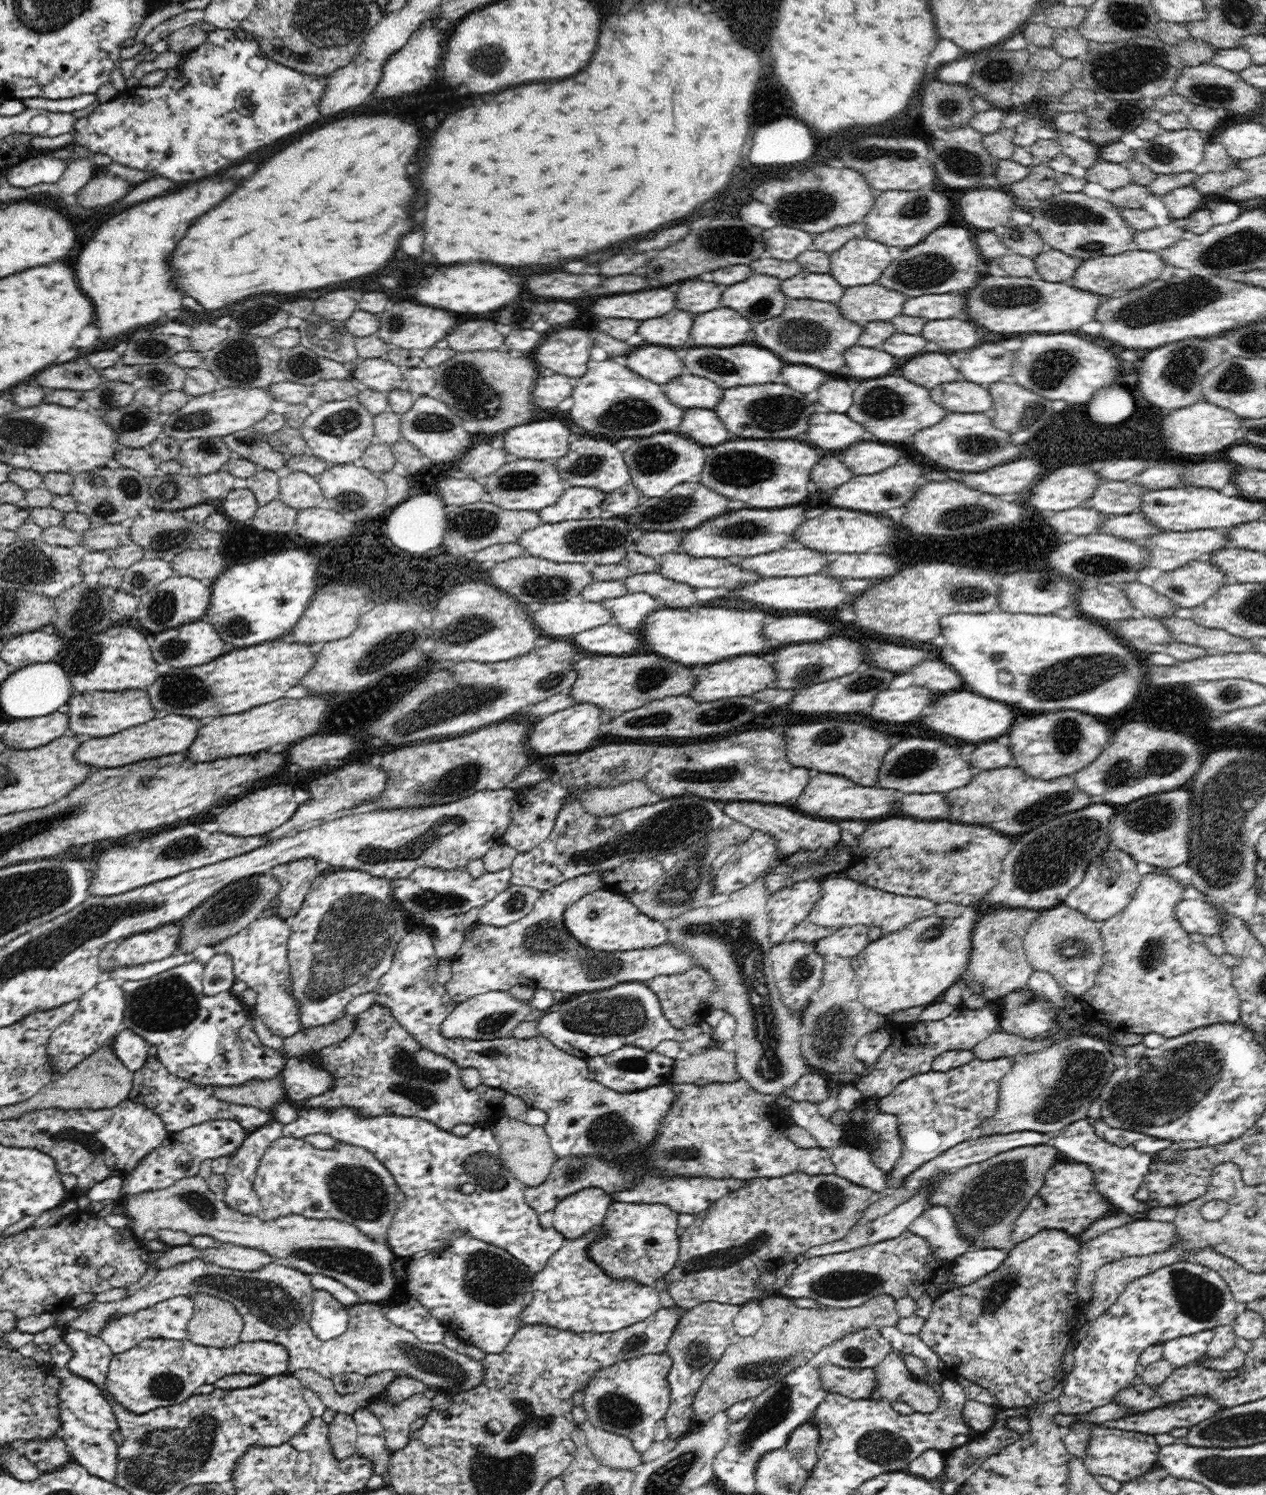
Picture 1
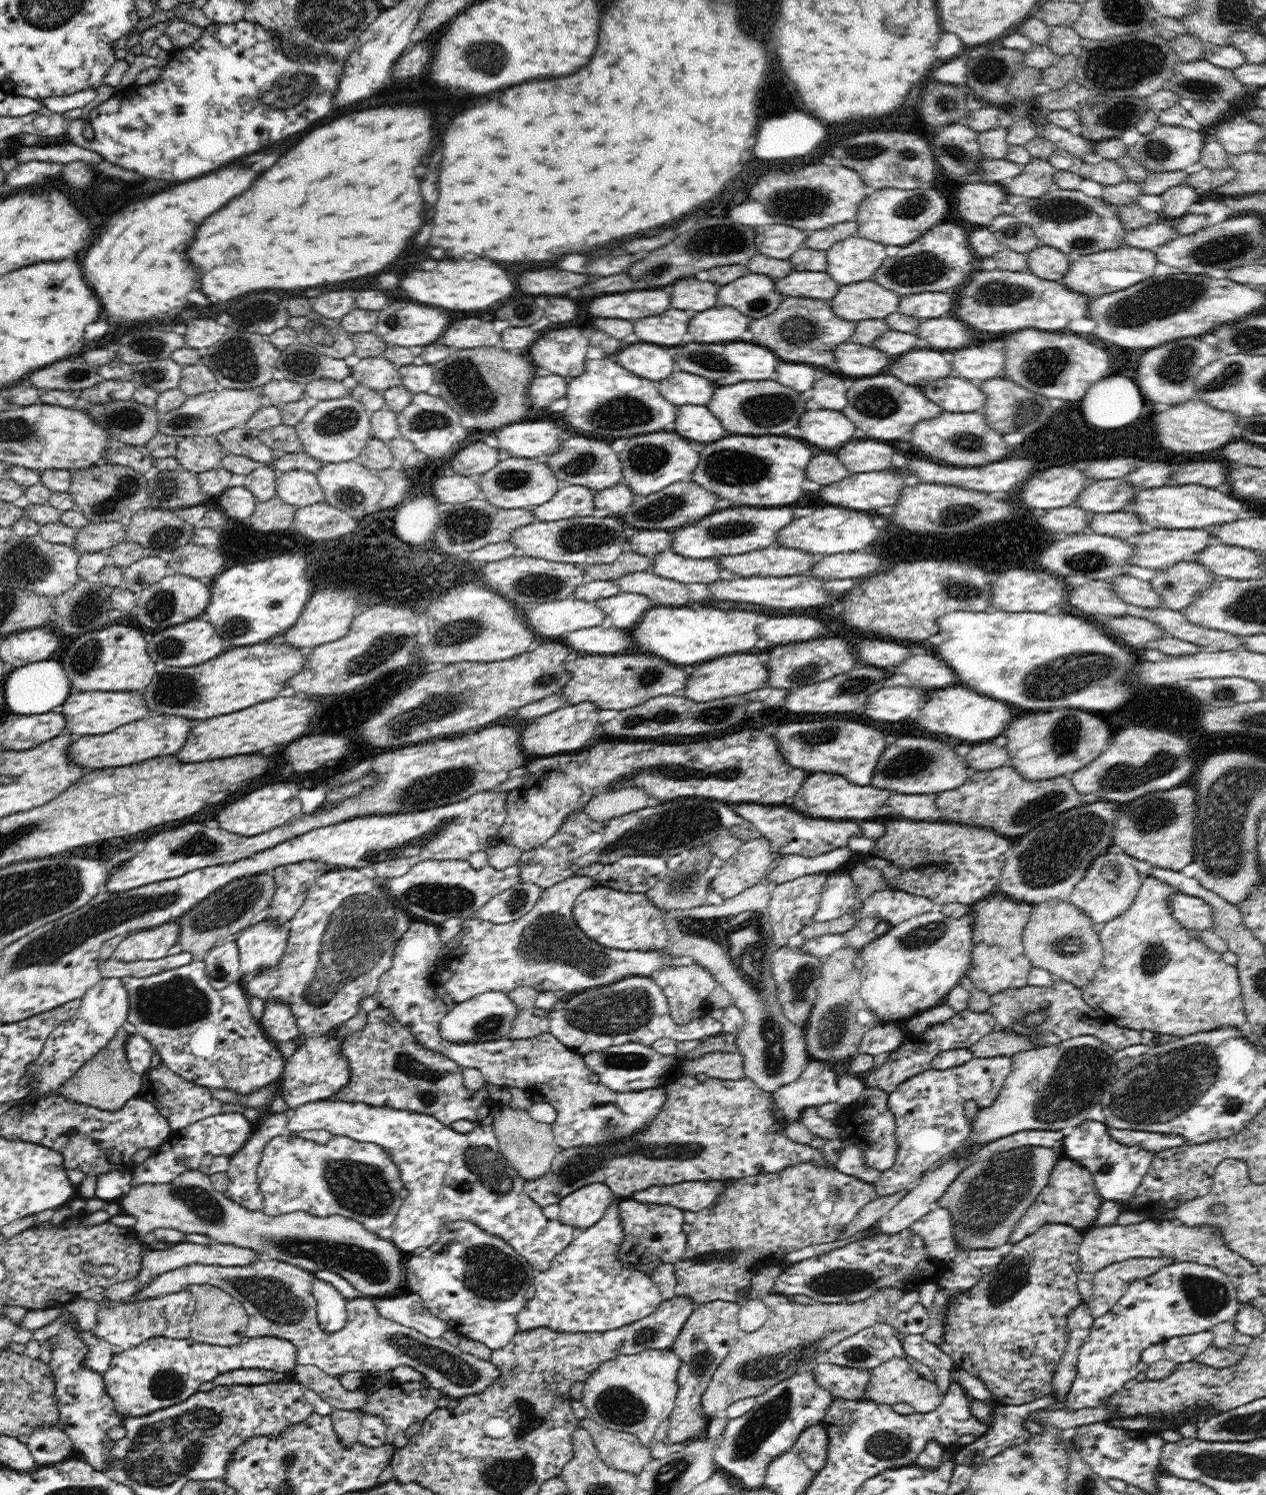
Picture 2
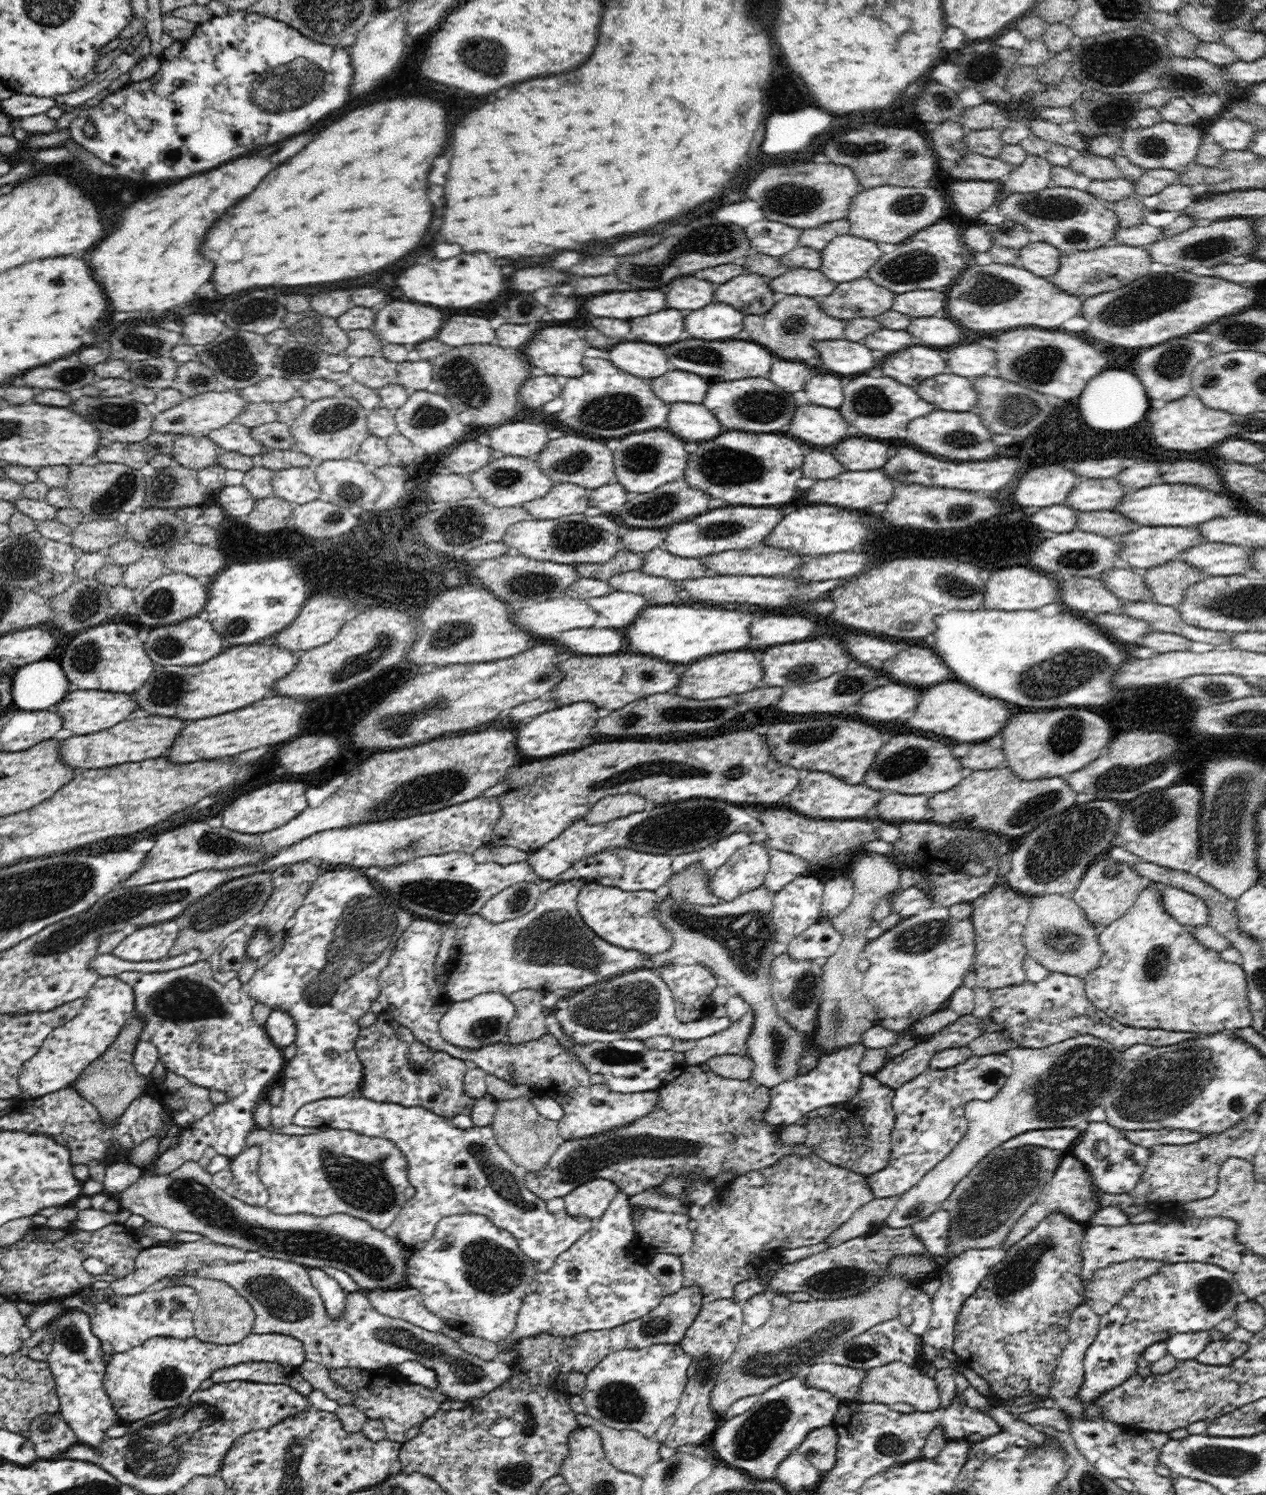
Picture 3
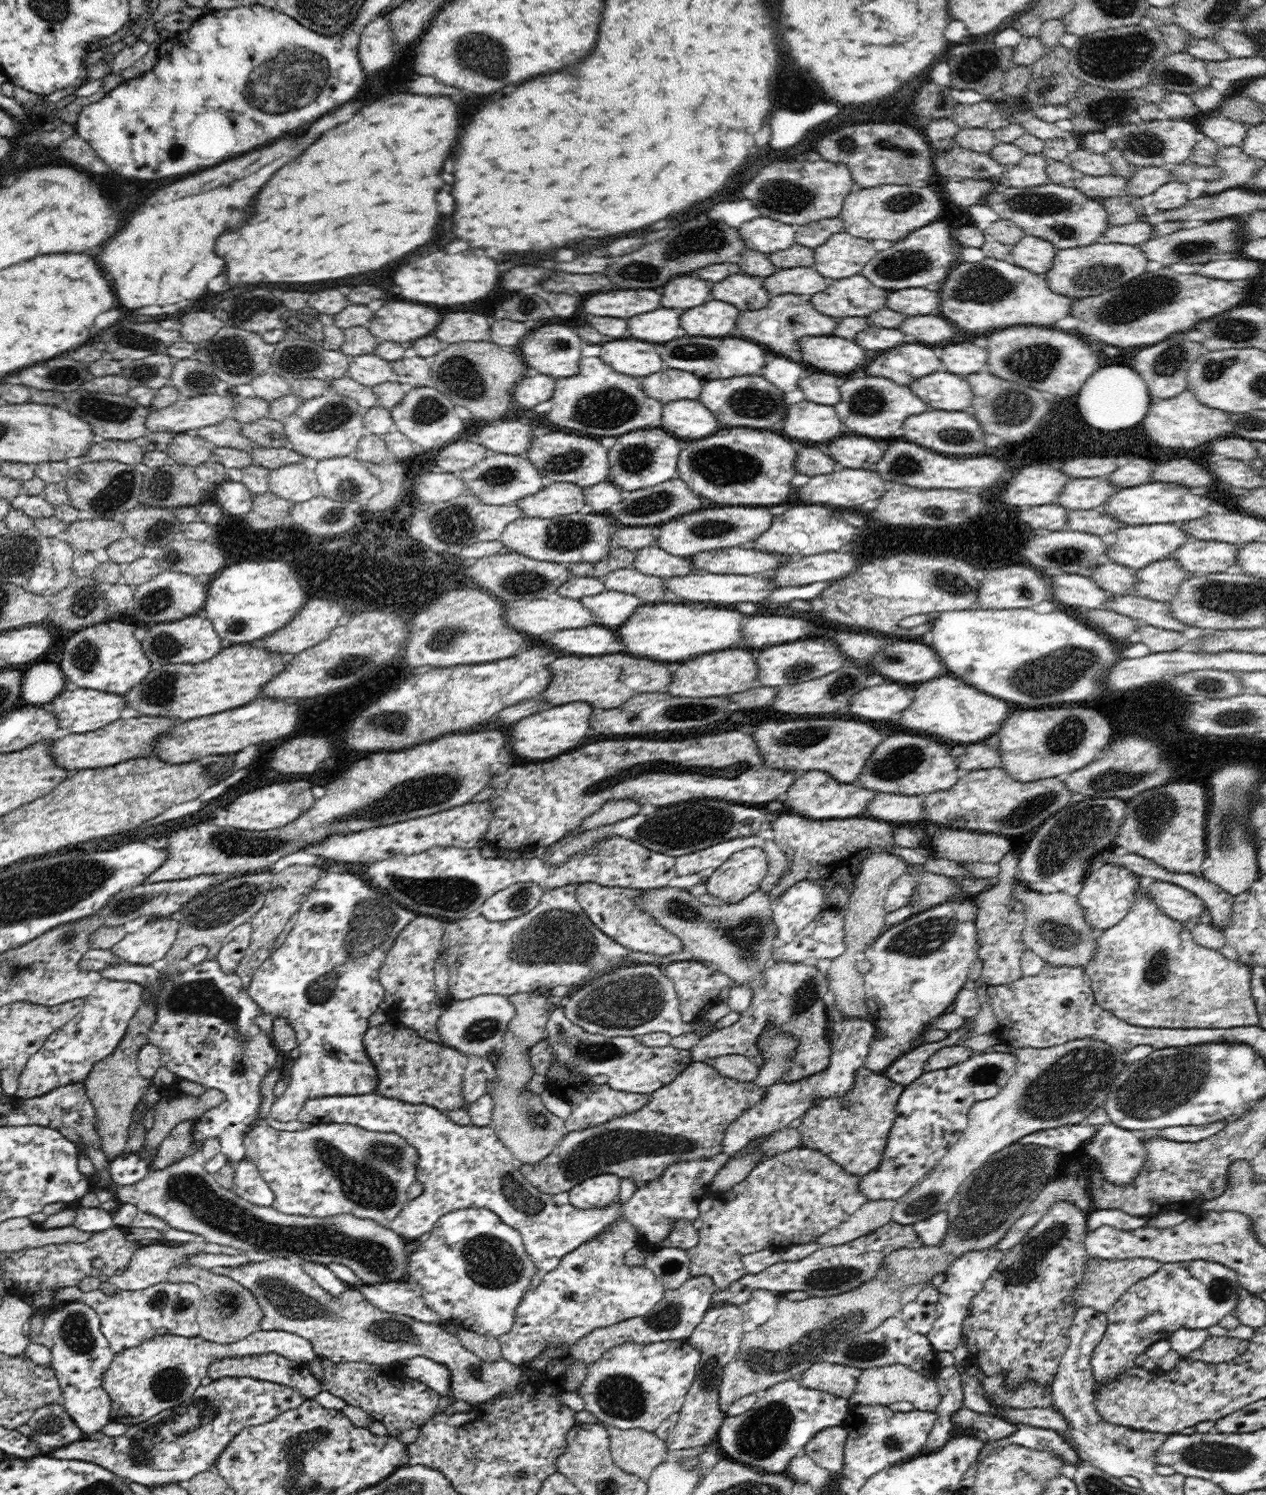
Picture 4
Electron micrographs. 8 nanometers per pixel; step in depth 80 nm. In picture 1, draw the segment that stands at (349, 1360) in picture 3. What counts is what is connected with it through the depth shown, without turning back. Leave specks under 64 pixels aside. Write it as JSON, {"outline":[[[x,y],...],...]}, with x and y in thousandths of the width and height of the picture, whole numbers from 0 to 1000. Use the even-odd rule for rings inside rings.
{"outline":[[[153,841],[126,849],[114,862],[96,870],[74,872],[71,879],[63,880],[52,885],[51,888],[53,890],[65,890],[77,894],[79,890],[92,881],[114,876],[133,868],[152,868],[160,865],[177,869],[186,874],[193,885],[188,898],[210,897],[224,900],[224,903],[227,904],[225,919],[231,920],[235,916],[245,916],[261,922],[271,918],[280,918],[290,921],[303,916],[310,916],[318,918],[320,920],[333,924],[338,928],[354,933],[371,930],[381,924],[382,914],[379,910],[357,904],[349,898],[332,898],[329,893],[310,886],[303,880],[303,874],[299,872],[285,871],[277,874],[275,877],[278,884],[275,890],[268,894],[257,897],[251,896],[243,886],[249,864],[245,856],[246,853],[231,849],[229,846],[215,845],[205,849],[187,850]]]}

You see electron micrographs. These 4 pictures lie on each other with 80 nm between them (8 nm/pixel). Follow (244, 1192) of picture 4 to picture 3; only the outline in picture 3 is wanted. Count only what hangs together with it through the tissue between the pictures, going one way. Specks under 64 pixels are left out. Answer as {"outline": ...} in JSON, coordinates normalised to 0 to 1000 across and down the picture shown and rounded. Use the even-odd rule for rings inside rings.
{"outline":[[[195,767],[190,772],[182,775],[180,780],[184,787],[179,798],[200,807],[209,807],[212,804],[212,797],[204,787],[205,775],[205,767]]]}

